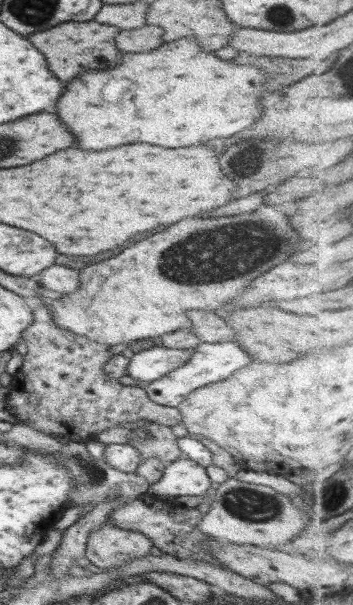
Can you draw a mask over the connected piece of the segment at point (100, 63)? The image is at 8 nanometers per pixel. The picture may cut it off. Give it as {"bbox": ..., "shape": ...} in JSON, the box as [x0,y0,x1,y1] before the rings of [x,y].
{"bbox":[28,21,119,81],"shape":[[[96,21],[86,23],[62,23],[58,27],[52,27],[42,33],[30,33],[28,41],[42,53],[46,59],[46,67],[58,81],[70,81],[84,69],[112,69],[118,63],[118,51],[116,51],[113,39],[119,29],[114,25],[100,25]]]}

